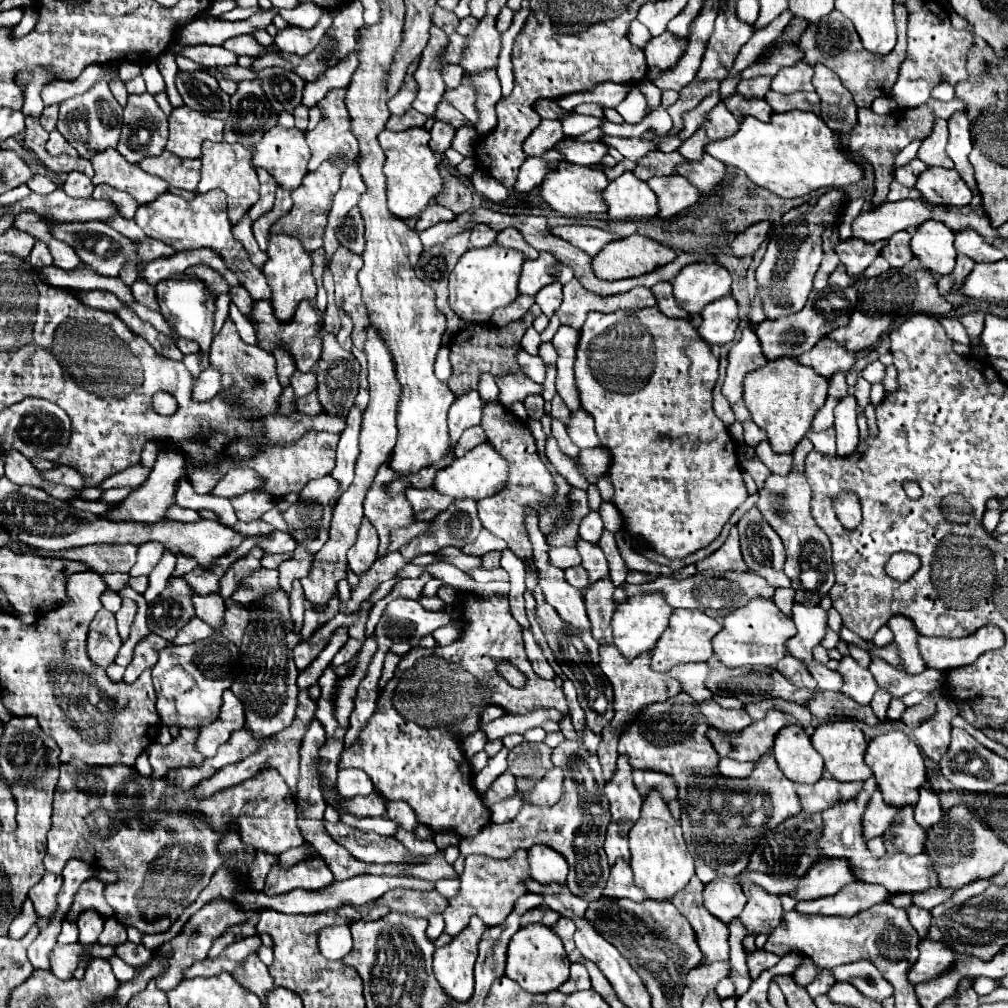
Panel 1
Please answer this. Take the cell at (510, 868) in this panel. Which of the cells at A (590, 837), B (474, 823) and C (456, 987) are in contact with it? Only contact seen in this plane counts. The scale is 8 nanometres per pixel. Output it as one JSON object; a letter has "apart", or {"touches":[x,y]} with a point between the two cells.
{"A":{"touches":[507,858]},"B":"apart","C":{"touches":[468,923]}}

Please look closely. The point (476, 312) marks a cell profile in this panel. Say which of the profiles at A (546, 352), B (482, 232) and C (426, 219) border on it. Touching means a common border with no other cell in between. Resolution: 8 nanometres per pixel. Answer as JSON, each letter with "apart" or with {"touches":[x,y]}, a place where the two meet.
{"A":"apart","B":{"touches":[482,247]},"C":"apart"}

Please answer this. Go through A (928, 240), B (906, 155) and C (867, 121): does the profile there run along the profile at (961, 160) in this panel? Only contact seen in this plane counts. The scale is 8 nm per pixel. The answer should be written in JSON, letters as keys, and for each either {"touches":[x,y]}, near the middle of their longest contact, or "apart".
{"A":"apart","B":"apart","C":{"touches":[955,112]}}

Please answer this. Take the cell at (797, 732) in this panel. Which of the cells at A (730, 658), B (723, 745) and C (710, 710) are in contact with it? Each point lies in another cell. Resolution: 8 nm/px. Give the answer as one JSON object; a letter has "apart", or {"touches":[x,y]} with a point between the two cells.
{"A":"apart","B":{"touches":[778,733]},"C":"apart"}

